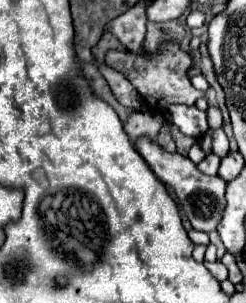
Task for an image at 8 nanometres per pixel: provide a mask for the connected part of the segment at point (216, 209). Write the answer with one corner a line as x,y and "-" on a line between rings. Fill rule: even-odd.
138,136
136,142
134,142
138,154
148,162
148,166
152,168
152,172
164,182
168,184
170,188
174,188
180,204
182,204
182,210
184,214
188,216
190,224
196,228
196,230
202,230
202,232
212,232
216,230
218,222
220,222
220,216
224,212
224,192
226,192
226,184
220,176
206,176
202,172
198,172
196,164
190,160
190,158
184,158
180,156
178,152
166,152
158,146
156,140
148,138
148,136

